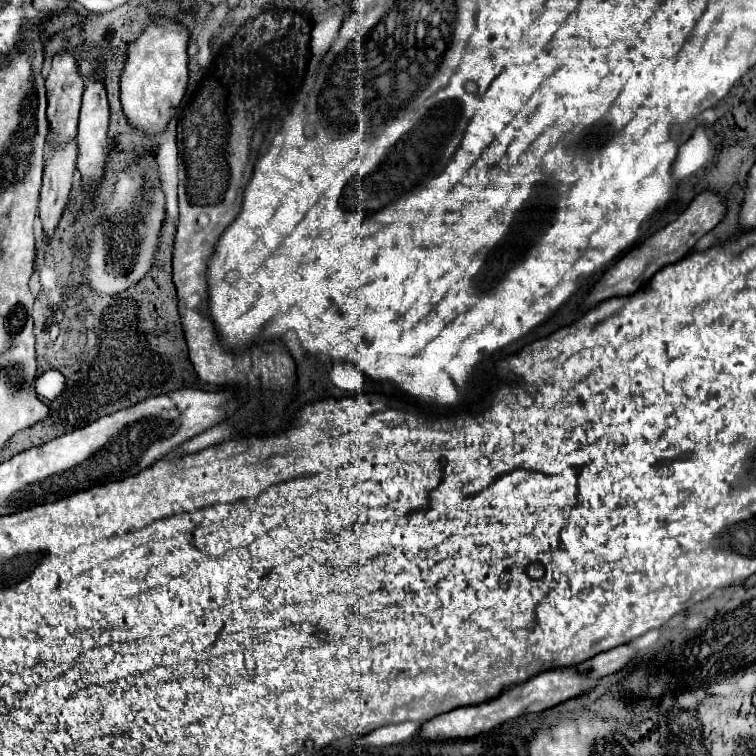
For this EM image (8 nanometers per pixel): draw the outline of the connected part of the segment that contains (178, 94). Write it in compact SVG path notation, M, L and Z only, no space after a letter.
M156 19L152 25L144 29L144 33L134 41L134 47L130 47L122 77L120 77L120 89L122 89L122 109L128 119L128 123L146 133L146 135L158 135L166 129L168 121L172 119L174 111L178 109L186 87L188 87L188 31L180 23L172 19Z

